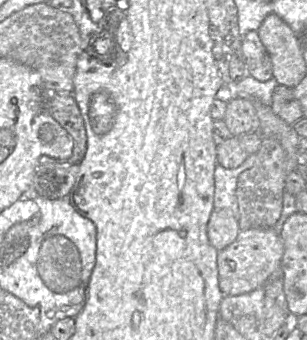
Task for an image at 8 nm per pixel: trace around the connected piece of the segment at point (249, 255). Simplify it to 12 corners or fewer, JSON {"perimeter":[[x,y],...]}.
{"perimeter":[[272,228],[240,230],[218,252],[222,294],[263,287],[281,267]]}

